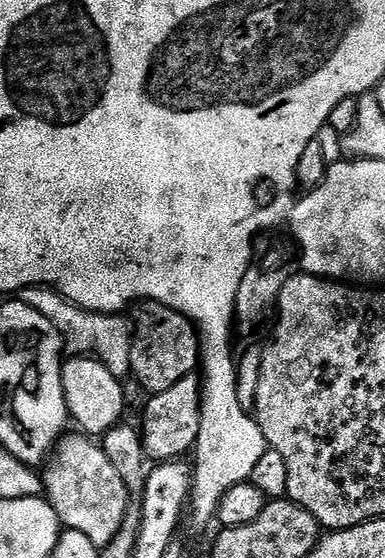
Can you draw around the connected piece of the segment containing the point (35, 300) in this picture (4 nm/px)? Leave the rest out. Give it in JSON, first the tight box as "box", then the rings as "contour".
{"box":[19,288,133,378],"contour":[[[25,288],[19,294],[19,299],[27,306],[39,310],[57,328],[64,347],[70,348],[70,353],[84,354],[93,359],[103,362],[111,374],[119,378],[130,375],[131,346],[133,345],[133,329],[130,321],[121,314],[110,314],[108,312],[89,312],[86,308],[80,308],[72,304],[51,288]]]}

